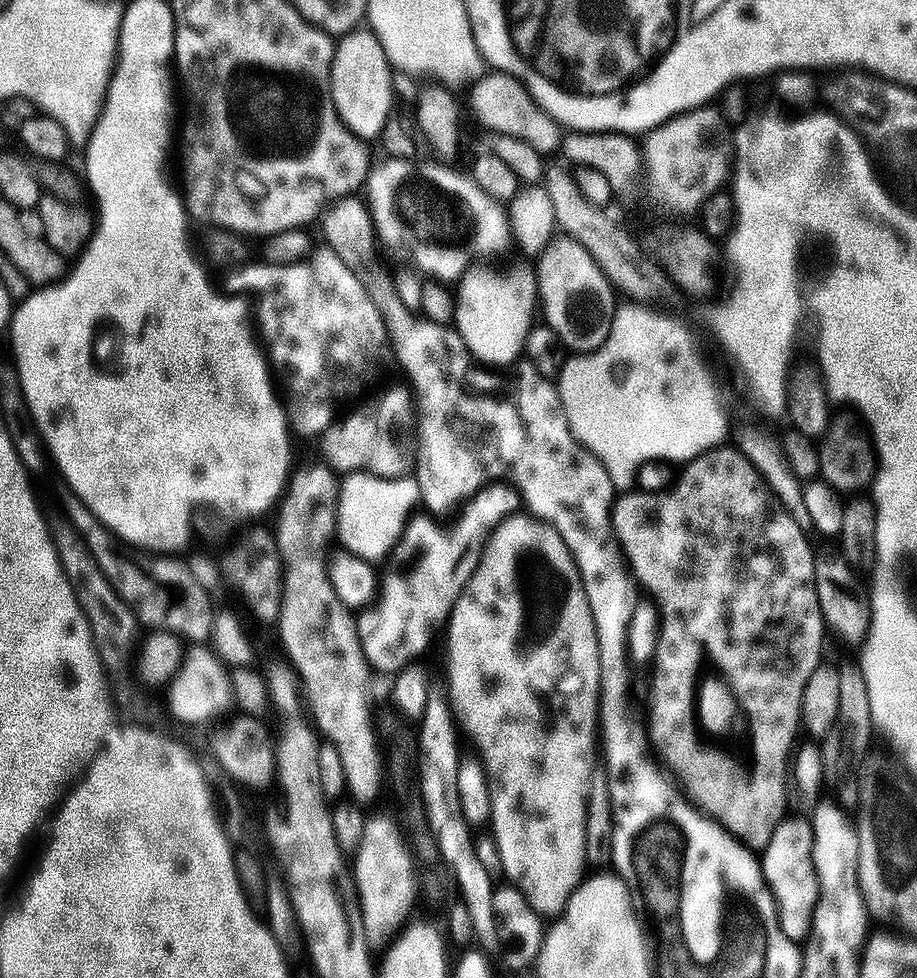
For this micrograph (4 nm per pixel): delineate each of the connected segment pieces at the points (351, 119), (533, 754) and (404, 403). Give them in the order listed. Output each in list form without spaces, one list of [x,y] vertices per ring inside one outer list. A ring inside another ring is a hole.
[[[370,30],[360,31],[345,32],[335,41],[330,69],[330,95],[341,122],[361,140],[372,142],[386,126],[386,118],[394,107],[394,69],[388,63],[386,50],[382,50],[382,42],[378,42],[376,35]]]
[[[513,514],[507,516],[499,526],[492,531],[484,542],[484,549],[480,551],[480,561],[470,574],[466,586],[462,590],[460,597],[454,602],[451,614],[446,621],[448,628],[448,645],[444,648],[444,672],[448,675],[448,684],[446,683],[446,695],[448,697],[448,706],[452,710],[452,718],[457,729],[461,733],[468,735],[468,740],[473,744],[475,755],[478,757],[480,765],[484,767],[484,773],[488,779],[488,789],[490,790],[490,802],[492,803],[492,819],[490,821],[490,835],[496,841],[498,846],[498,858],[502,858],[502,870],[509,885],[515,886],[519,892],[530,902],[530,906],[535,912],[540,913],[544,918],[555,918],[563,912],[564,907],[568,905],[568,900],[574,894],[574,890],[585,879],[586,861],[586,822],[588,821],[588,791],[592,785],[592,773],[598,764],[598,717],[600,714],[600,667],[598,666],[598,634],[594,626],[594,614],[590,610],[590,602],[586,598],[584,583],[580,577],[580,571],[576,565],[576,560],[570,554],[566,542],[557,532],[552,529],[552,525],[546,520],[538,520],[531,514]]]
[[[401,384],[378,393],[373,400],[360,402],[365,404],[357,403],[357,408],[349,416],[341,415],[333,420],[327,430],[320,433],[318,443],[324,455],[321,457],[333,472],[366,472],[369,476],[397,480],[399,476],[407,476],[413,471],[416,463],[414,396]]]

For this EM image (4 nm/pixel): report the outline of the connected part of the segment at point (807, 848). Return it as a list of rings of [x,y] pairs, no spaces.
[[[791,816],[780,821],[770,842],[762,849],[762,867],[764,880],[767,881],[768,888],[776,899],[781,930],[791,940],[804,942],[812,930],[812,919],[820,891],[812,857],[814,850],[812,821],[805,817],[803,820],[800,816]]]

